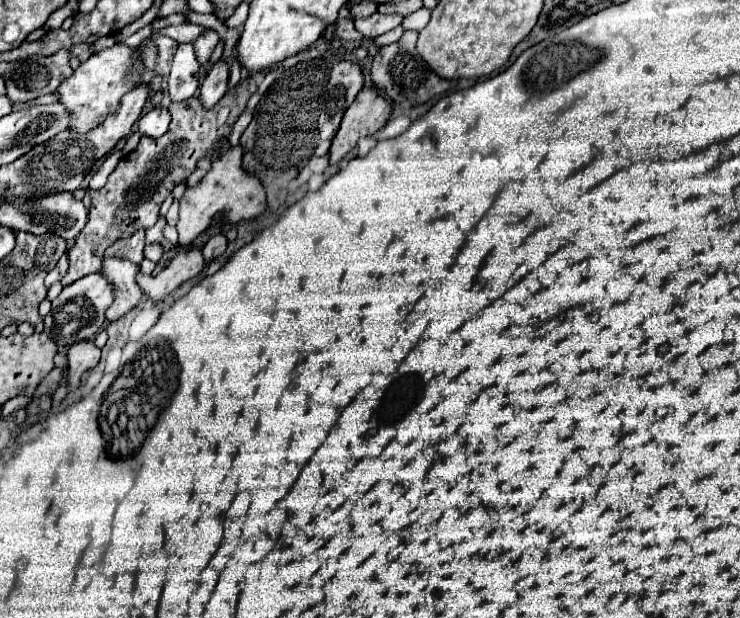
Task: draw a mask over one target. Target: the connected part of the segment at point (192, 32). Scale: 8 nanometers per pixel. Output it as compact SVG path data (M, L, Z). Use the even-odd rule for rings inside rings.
M182 24L182 26L166 26L156 30L156 34L164 34L164 36L172 36L178 42L194 42L200 34L204 32L202 26L198 24Z

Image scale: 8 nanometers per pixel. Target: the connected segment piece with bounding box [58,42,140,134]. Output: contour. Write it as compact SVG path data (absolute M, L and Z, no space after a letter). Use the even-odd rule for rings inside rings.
M118 42L112 48L92 54L86 62L80 64L80 68L74 70L74 74L64 84L60 84L58 88L60 100L74 114L70 130L84 134L92 126L98 126L98 122L102 122L108 114L114 114L120 108L122 96L140 86L130 80L136 62L138 62L138 50Z

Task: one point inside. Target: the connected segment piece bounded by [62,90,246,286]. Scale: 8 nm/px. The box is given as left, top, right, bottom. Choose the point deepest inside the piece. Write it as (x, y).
(130, 201)

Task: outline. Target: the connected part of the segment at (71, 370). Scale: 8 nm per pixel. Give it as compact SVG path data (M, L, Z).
M83 340L73 344L67 353L68 359L68 392L80 384L84 372L94 368L101 357L101 350L92 341Z

